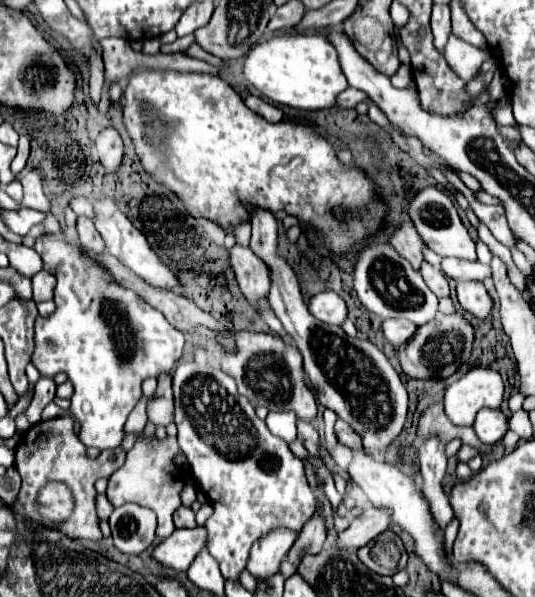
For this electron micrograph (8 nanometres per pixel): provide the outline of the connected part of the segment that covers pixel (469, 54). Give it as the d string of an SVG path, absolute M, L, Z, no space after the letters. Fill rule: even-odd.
M451 34L447 40L447 46L445 46L445 58L461 78L469 80L479 72L481 64L491 58L491 52L477 50L475 46L463 42L459 36Z

